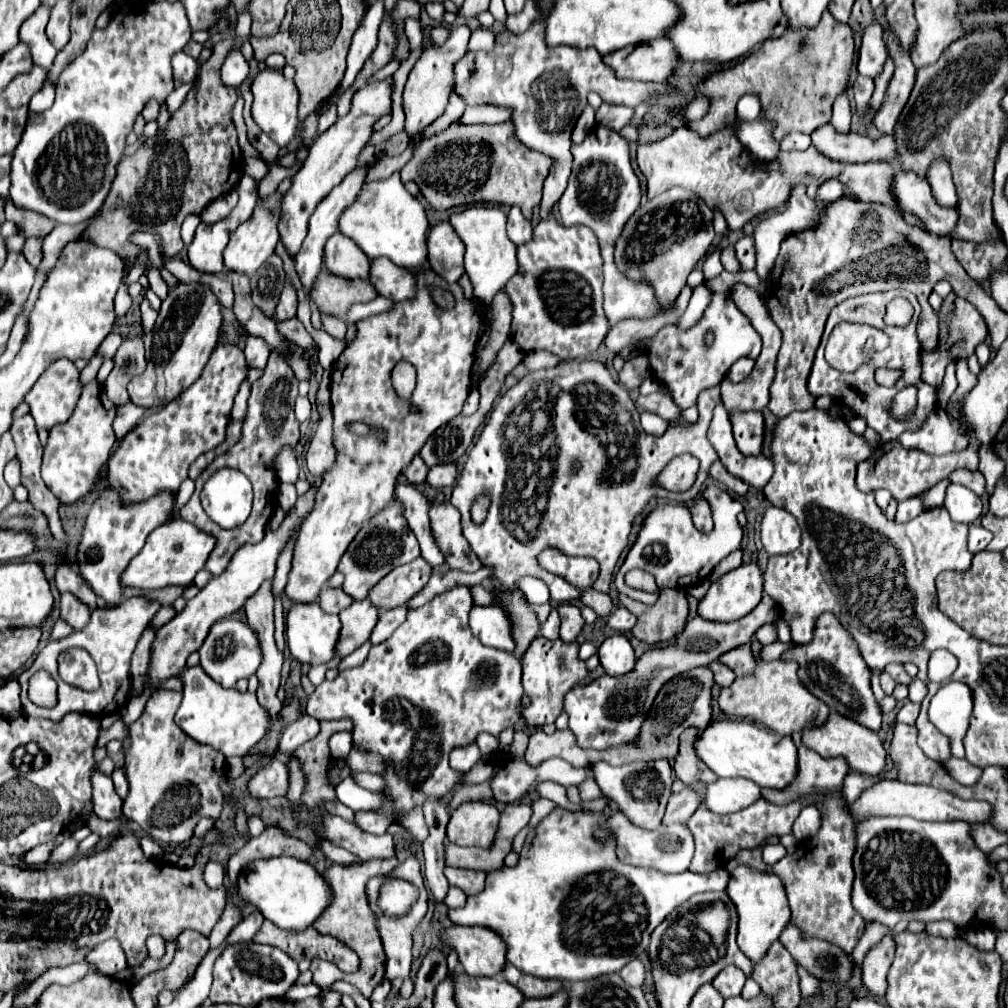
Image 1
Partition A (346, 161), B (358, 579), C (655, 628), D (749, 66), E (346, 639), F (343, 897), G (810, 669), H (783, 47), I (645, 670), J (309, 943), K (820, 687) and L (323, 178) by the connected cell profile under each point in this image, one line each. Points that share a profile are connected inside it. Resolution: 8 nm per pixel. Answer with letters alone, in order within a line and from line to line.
A L
B
C
D H
E
F
G K
I
J

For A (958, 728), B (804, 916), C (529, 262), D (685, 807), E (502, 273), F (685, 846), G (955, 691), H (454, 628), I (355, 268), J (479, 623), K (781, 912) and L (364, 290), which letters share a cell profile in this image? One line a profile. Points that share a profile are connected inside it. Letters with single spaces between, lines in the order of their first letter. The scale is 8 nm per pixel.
A G
B
C
D
E
F
H
I
J
K
L

